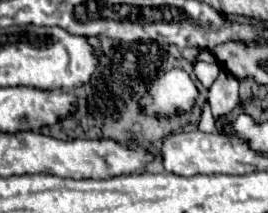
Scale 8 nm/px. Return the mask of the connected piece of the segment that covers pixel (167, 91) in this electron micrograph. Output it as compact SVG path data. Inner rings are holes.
M171 70L157 78L151 90L143 96L141 106L155 116L173 116L187 112L195 104L199 92L183 70Z

